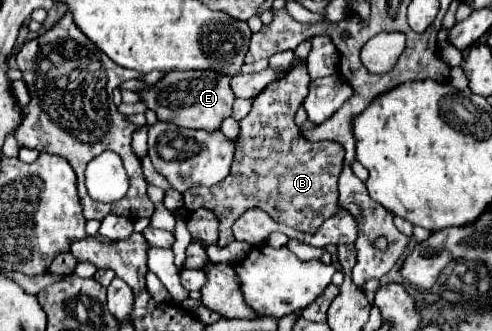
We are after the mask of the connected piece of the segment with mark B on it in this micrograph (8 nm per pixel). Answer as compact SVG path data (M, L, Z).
M300 62L288 76L270 82L252 102L250 114L240 120L240 136L236 142L236 154L230 168L230 174L218 182L216 186L196 186L184 194L184 208L196 210L196 208L208 208L212 210L220 220L220 240L218 246L226 246L234 242L234 236L230 236L232 224L244 214L248 208L262 208L268 210L268 214L286 226L292 226L302 232L316 232L324 220L332 218L338 212L338 176L344 162L344 148L338 142L322 142L314 144L304 138L300 138L300 128L294 122L296 110L302 106L304 98L308 96L308 84L310 76L306 70L306 64Z

